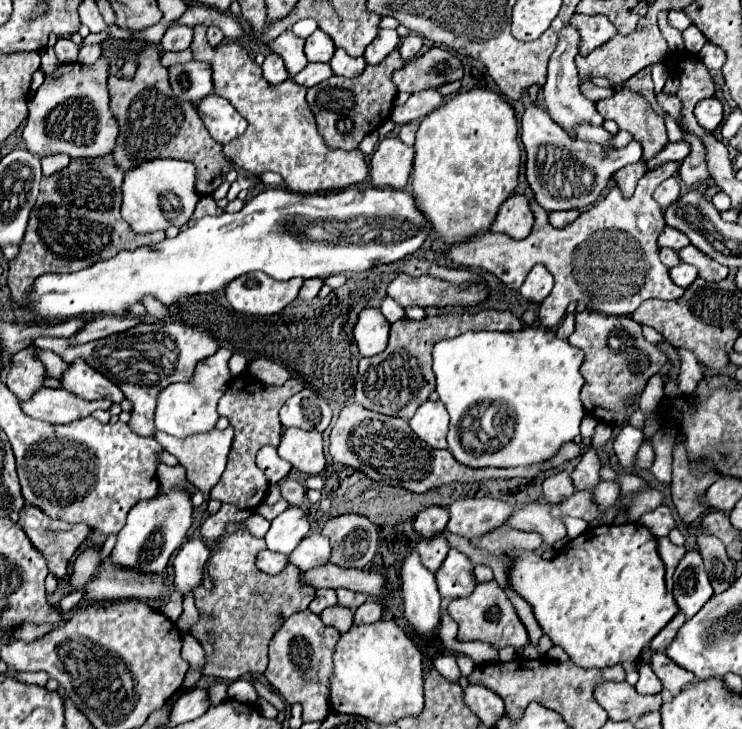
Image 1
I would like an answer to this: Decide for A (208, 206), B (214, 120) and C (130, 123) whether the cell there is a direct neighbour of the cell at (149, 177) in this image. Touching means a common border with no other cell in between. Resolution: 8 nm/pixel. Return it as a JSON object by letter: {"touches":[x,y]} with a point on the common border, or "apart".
{"A":{"touches":[195,206]},"B":"apart","C":{"touches":[175,159]}}

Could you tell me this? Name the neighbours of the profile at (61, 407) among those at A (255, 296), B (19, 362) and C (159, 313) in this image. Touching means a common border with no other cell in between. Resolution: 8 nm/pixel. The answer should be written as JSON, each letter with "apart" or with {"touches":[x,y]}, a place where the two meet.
{"A":"apart","B":{"touches":[32,395]},"C":"apart"}

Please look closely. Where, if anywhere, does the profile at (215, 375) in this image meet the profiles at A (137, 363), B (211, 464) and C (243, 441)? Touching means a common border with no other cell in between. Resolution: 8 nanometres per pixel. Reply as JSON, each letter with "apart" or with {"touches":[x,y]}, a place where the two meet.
{"A":{"touches":[177,382]},"B":{"touches":[184,438]},"C":{"touches":[222,397]}}

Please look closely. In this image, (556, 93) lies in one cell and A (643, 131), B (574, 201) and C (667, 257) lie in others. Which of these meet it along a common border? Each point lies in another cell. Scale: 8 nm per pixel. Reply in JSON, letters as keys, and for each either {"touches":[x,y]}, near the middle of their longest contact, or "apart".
{"A":{"touches":[599,112]},"B":{"touches":[557,123]},"C":"apart"}

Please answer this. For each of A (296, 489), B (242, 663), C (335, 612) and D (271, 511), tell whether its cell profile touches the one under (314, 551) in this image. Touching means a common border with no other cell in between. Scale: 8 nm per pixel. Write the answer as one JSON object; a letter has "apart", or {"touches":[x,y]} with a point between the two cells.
{"A":"apart","B":{"touches":[295,565]},"C":"apart","D":"apart"}

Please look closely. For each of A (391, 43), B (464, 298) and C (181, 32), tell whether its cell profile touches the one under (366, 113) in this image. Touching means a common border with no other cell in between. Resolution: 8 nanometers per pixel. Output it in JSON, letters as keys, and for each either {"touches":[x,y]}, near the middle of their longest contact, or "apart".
{"A":{"touches":[384,59]},"B":"apart","C":"apart"}

